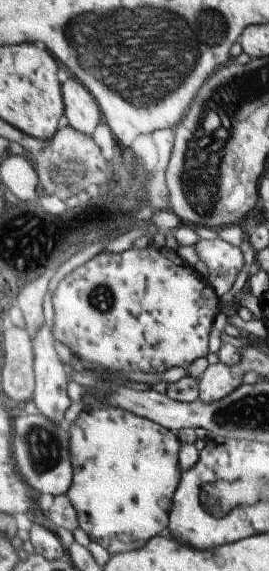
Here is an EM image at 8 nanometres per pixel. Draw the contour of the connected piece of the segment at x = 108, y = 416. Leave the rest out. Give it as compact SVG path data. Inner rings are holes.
M85 407L69 426L74 479L67 496L78 512L79 527L91 542L100 543L111 554L142 549L168 527L168 515L175 502L176 489L183 478L183 468L178 463L178 451L182 443L167 427L120 407Z

